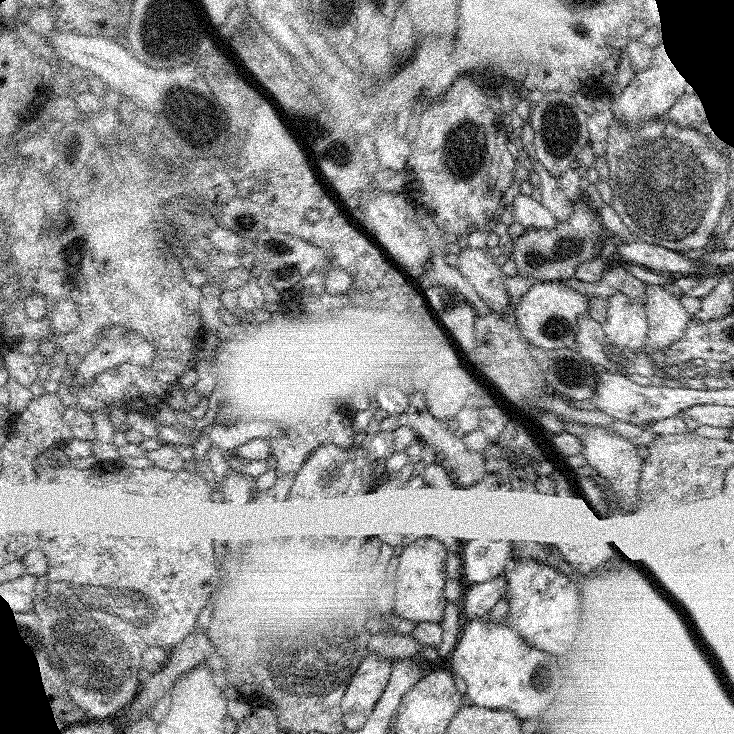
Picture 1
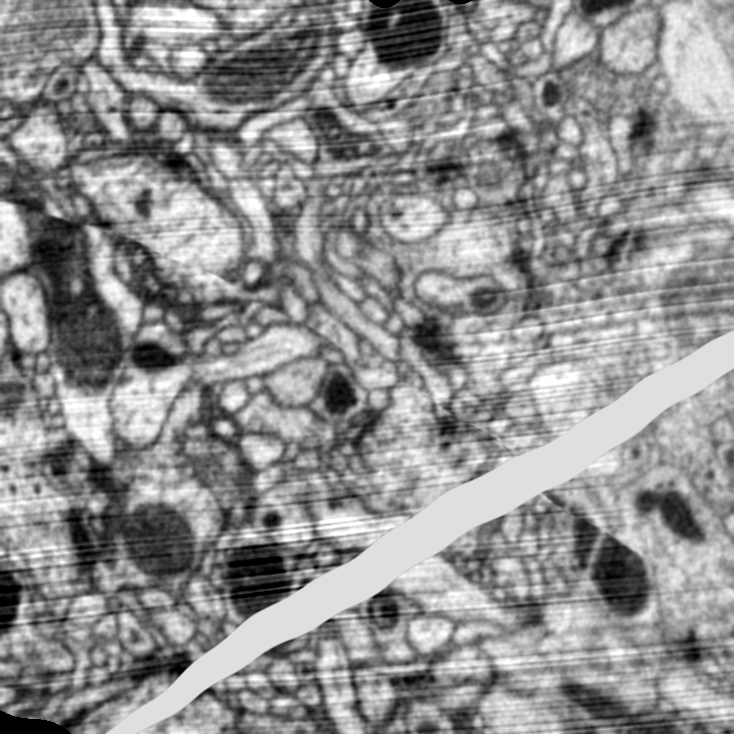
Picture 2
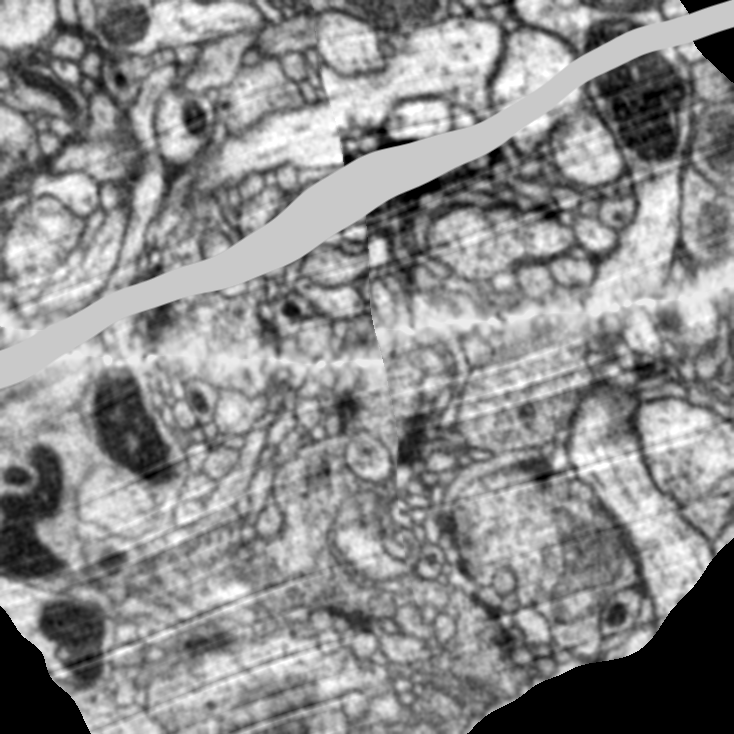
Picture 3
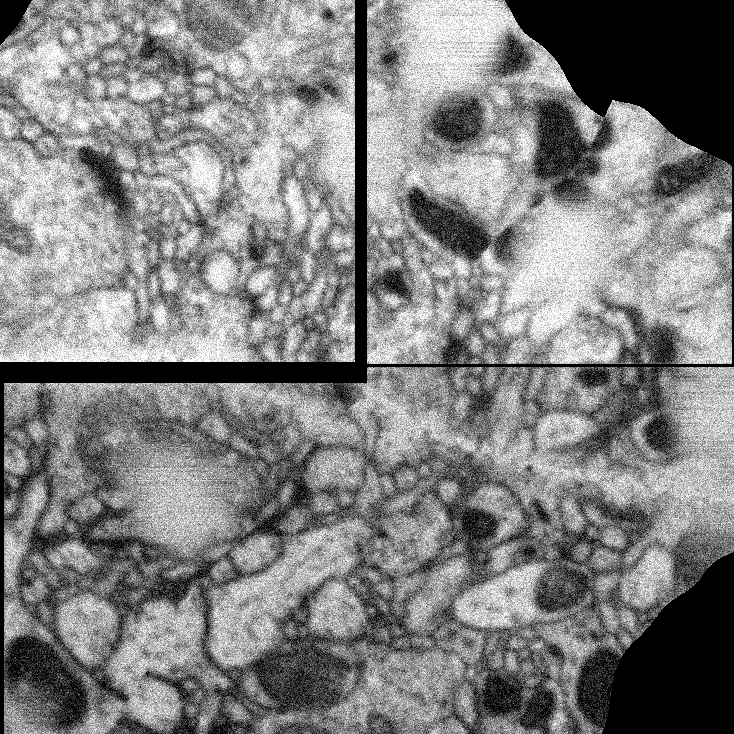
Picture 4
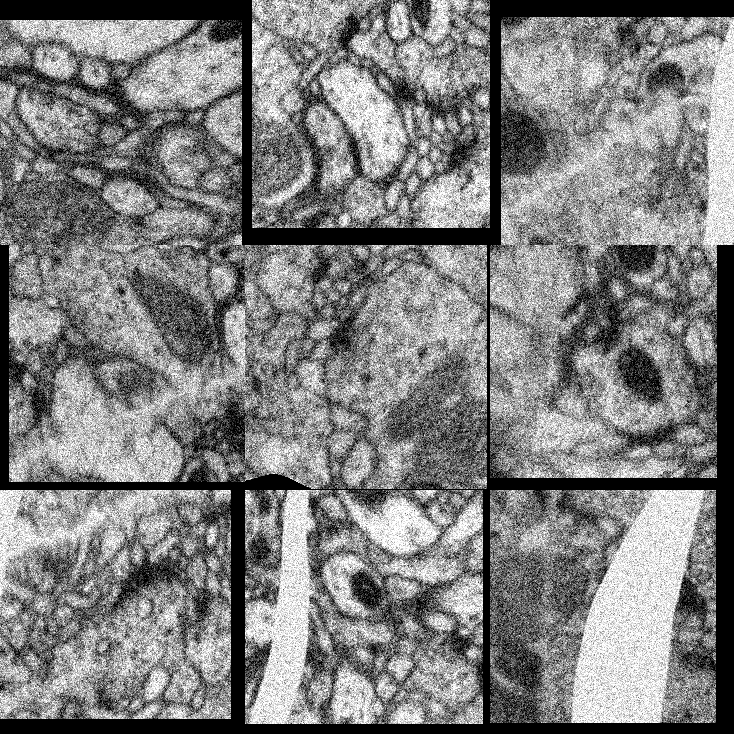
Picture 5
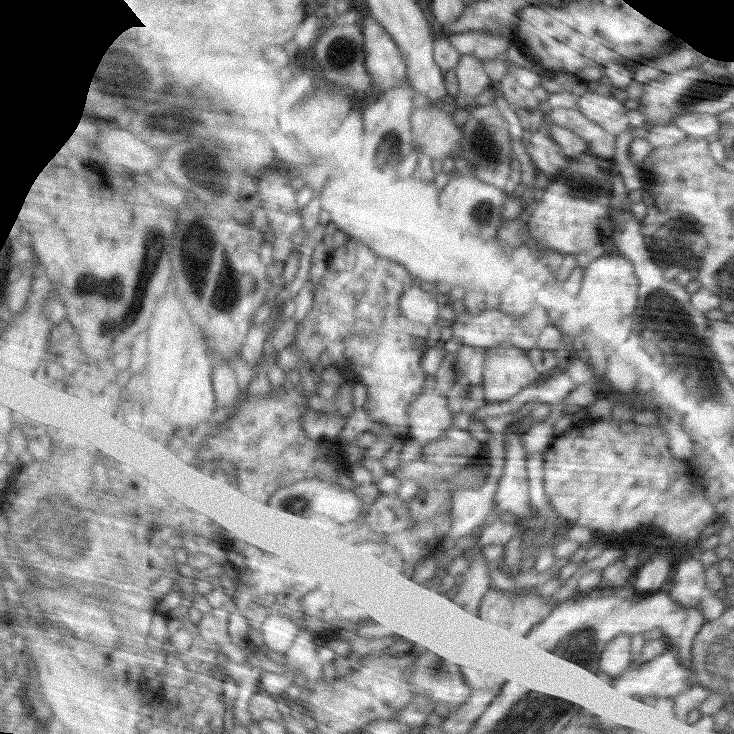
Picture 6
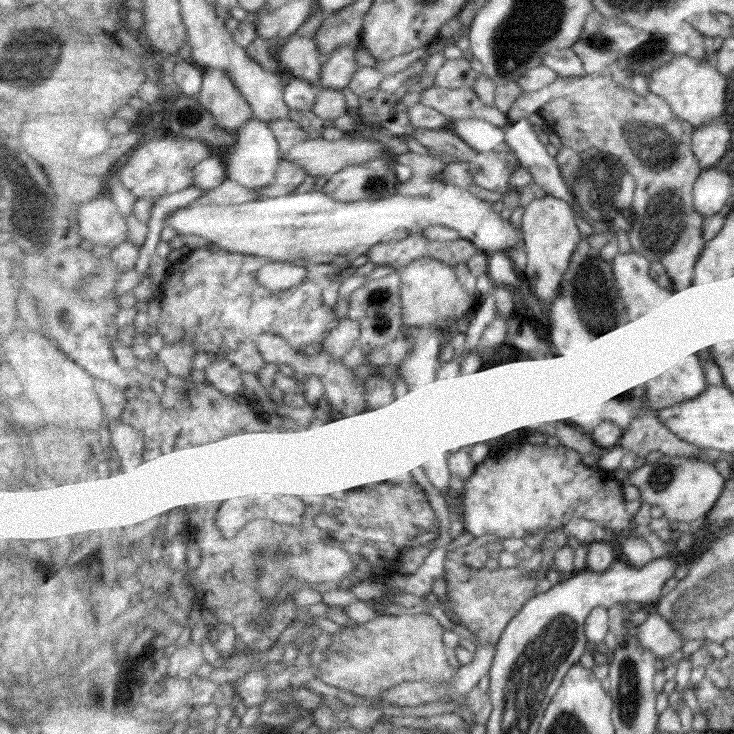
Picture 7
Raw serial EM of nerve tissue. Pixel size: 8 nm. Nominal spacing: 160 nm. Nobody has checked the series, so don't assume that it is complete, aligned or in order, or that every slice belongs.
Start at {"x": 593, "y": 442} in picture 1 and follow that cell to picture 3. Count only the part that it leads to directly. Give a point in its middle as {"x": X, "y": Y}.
{"x": 218, "y": 63}

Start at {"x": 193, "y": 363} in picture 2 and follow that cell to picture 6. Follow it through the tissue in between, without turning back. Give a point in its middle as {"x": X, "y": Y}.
{"x": 609, "y": 296}

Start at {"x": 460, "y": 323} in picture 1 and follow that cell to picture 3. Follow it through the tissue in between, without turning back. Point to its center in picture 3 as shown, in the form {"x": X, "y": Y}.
{"x": 254, "y": 218}

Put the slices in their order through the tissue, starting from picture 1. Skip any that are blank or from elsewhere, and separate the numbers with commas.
1, 5, 4, 3, 7, 6, 2

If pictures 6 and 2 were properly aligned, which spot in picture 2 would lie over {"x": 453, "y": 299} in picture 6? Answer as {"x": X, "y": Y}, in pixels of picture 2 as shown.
{"x": 325, "y": 466}

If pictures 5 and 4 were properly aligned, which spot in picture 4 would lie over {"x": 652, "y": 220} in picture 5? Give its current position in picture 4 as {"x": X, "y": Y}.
{"x": 305, "y": 141}

